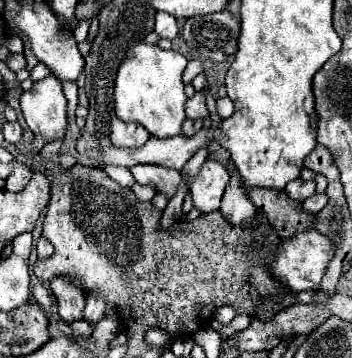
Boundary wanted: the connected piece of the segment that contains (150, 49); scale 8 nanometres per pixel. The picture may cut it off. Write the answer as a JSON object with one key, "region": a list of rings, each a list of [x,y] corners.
{"region":[[[144,42],[136,44],[118,68],[116,86],[114,86],[116,116],[122,122],[134,122],[144,126],[154,138],[180,136],[182,122],[186,120],[184,104],[188,100],[182,82],[182,72],[186,64],[188,60],[174,50],[162,50],[160,46],[150,46]]]}

